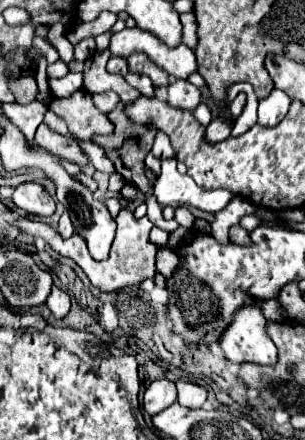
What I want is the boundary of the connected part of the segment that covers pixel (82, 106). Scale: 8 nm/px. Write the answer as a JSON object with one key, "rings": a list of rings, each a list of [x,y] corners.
{"rings":[[[85,89],[65,99],[53,99],[49,103],[49,109],[65,119],[71,135],[77,141],[91,141],[95,135],[111,135],[115,129],[113,123],[93,107],[91,93]]]}

